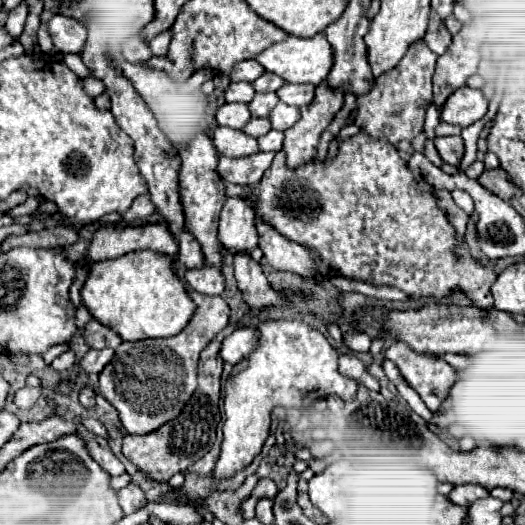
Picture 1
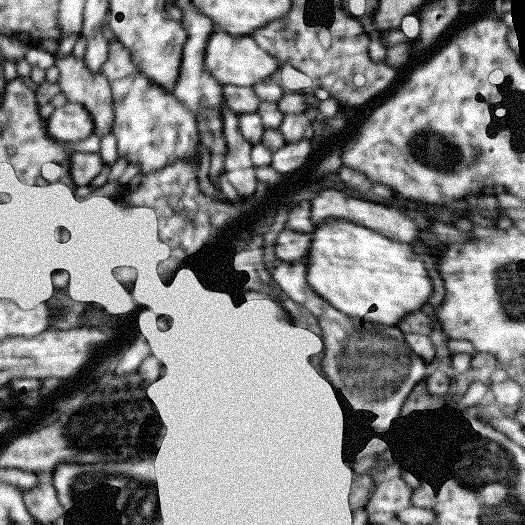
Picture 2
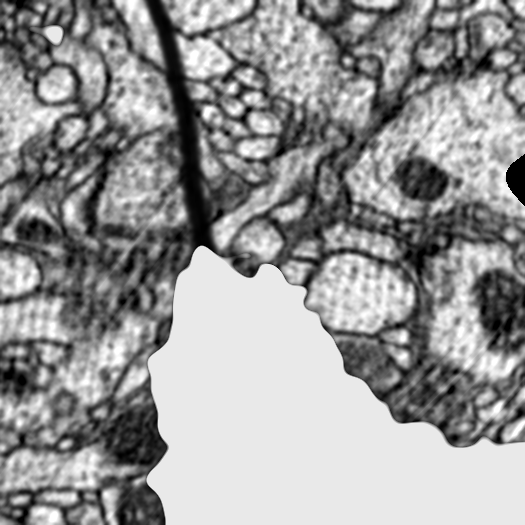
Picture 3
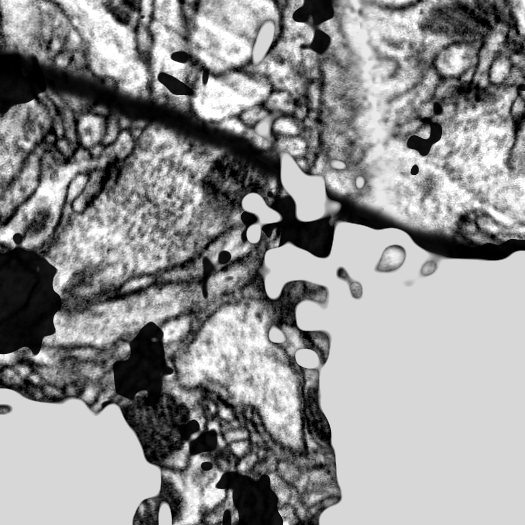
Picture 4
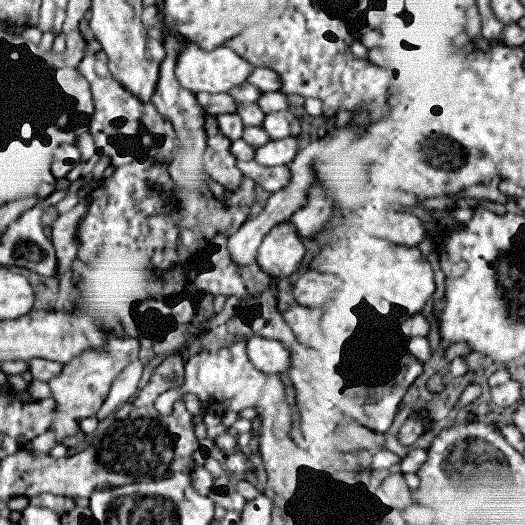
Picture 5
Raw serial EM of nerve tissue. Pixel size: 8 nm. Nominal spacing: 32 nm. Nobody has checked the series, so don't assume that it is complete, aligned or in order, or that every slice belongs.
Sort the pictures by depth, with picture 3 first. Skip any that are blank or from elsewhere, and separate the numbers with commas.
3, 5, 2, 1, 4

